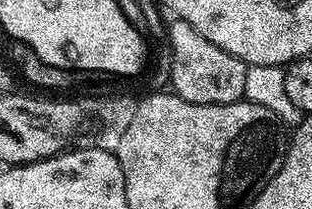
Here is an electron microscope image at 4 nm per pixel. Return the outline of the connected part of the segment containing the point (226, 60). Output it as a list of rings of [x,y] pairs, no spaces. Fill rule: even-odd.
[[[177,20],[171,23],[171,26],[170,23],[168,26],[168,34],[170,30],[170,82],[174,85],[171,86],[173,93],[192,104],[204,104],[205,106],[243,101],[246,63],[232,56],[232,52],[224,52],[224,48],[216,48],[216,44],[212,44],[212,40],[207,40],[205,36],[200,36],[200,32],[192,28],[192,24]]]

